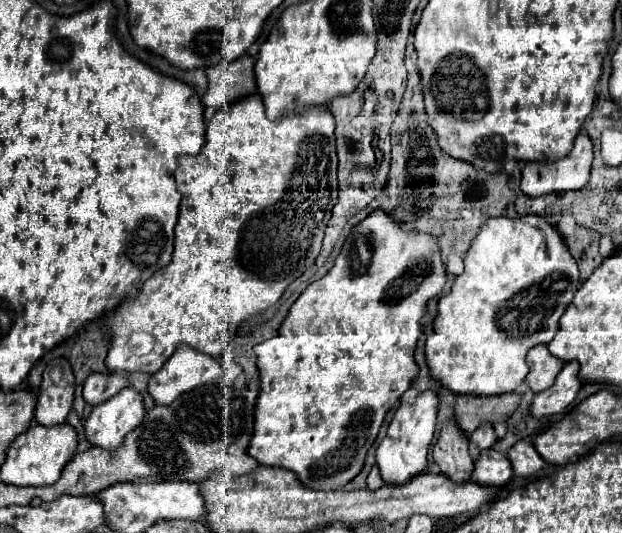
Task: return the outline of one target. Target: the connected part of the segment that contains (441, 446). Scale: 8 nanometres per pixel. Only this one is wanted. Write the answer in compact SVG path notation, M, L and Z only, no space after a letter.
M456 421L444 425L440 437L432 449L434 463L440 467L440 473L456 483L468 483L474 471L474 463L468 455L468 437L458 429Z

